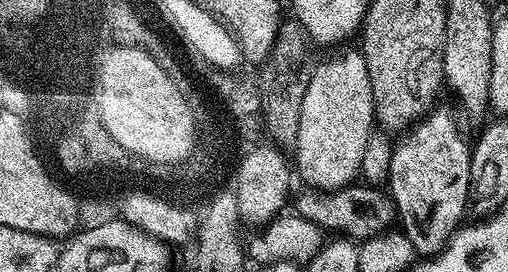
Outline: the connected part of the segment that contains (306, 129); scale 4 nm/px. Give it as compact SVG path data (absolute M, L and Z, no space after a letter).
M346 49L330 53L335 55L319 62L311 73L304 101L300 103L299 133L292 146L297 178L299 175L307 188L316 191L339 191L359 178L364 149L376 127L368 65L361 50L342 50Z

